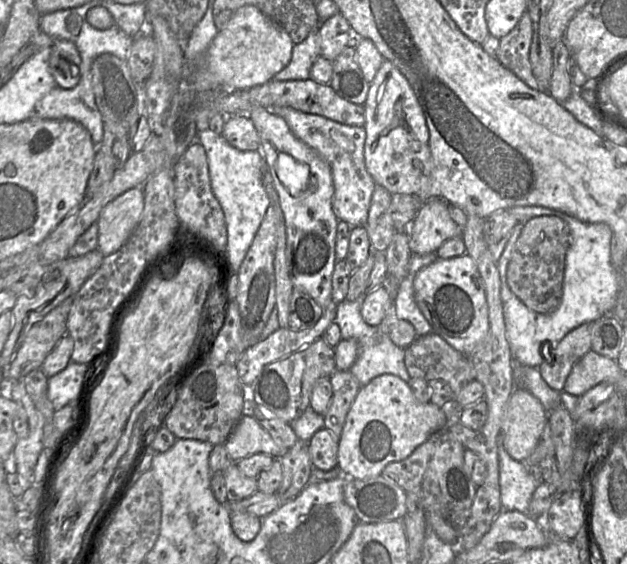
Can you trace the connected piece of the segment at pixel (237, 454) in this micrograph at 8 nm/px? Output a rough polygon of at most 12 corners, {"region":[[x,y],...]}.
{"region":[[243,415],[225,442],[230,460],[256,453],[273,458],[277,445],[252,415]]}

